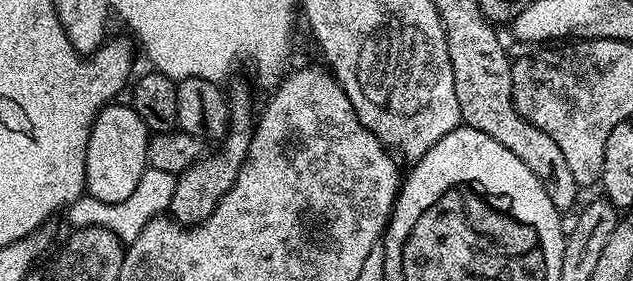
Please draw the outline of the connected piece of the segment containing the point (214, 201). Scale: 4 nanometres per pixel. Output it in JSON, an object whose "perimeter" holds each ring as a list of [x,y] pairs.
{"perimeter":[[[238,83],[229,88],[228,102],[230,105],[230,128],[226,136],[217,144],[214,156],[203,157],[192,164],[187,171],[177,176],[175,193],[172,195],[169,214],[183,227],[192,227],[195,223],[202,223],[220,205],[220,201],[232,189],[236,177],[240,173],[242,163],[246,160],[248,149],[252,145],[254,125],[256,122],[256,107],[250,100],[250,91],[244,84]]]}

